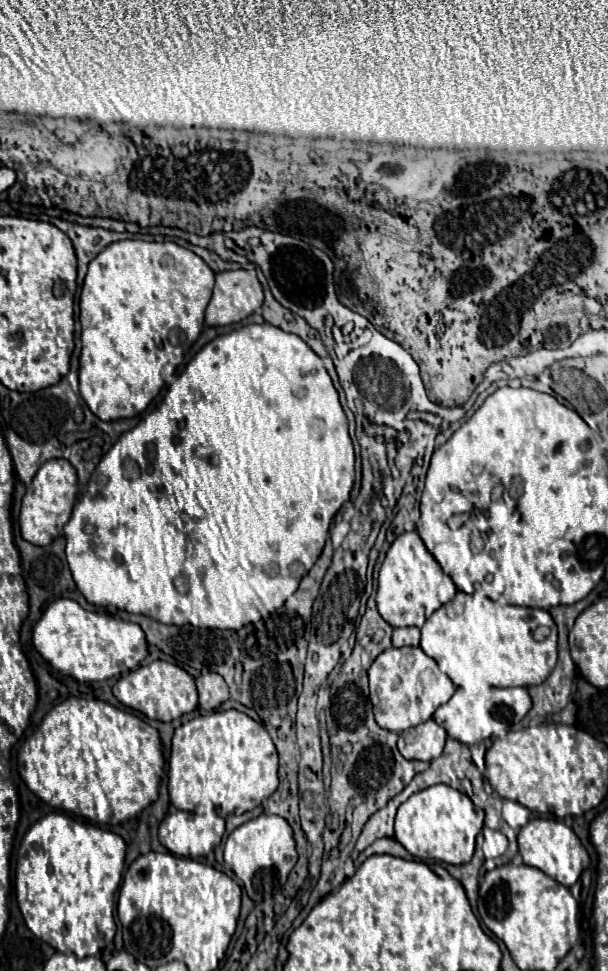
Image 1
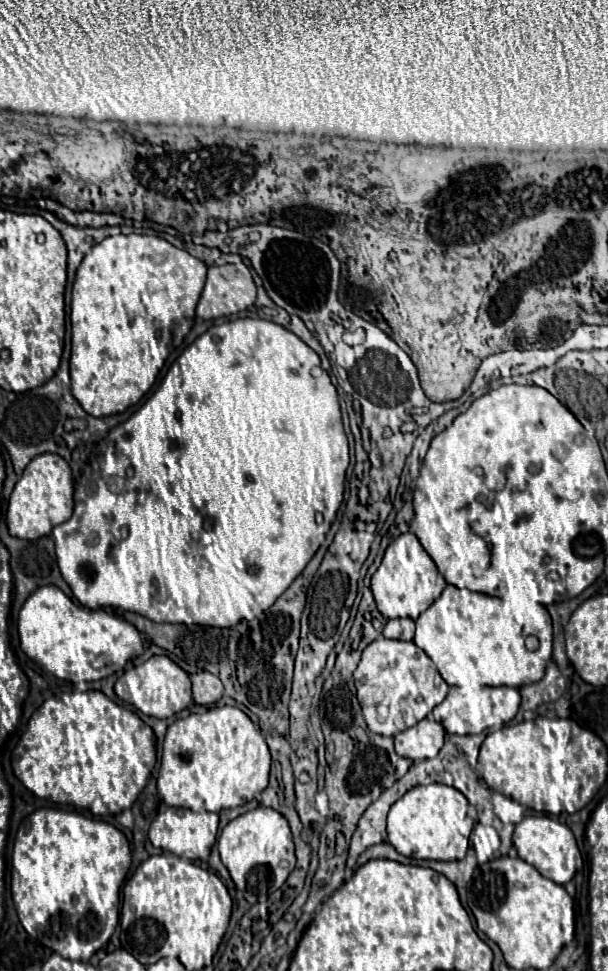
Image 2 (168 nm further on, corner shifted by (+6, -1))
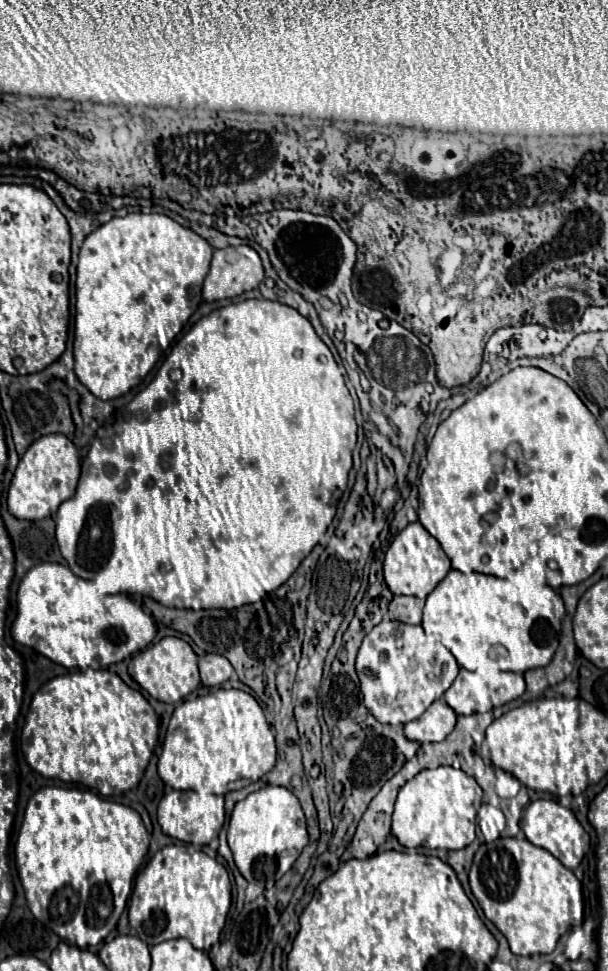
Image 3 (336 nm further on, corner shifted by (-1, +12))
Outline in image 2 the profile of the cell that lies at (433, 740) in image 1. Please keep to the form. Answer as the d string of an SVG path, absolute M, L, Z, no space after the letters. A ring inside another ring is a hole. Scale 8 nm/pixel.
M422 719L418 725L394 737L396 753L408 759L436 757L444 745L444 727L434 719Z

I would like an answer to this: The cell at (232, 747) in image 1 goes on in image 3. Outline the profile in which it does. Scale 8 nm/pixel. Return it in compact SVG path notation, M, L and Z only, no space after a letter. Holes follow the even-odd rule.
M213 690L195 700L183 700L171 716L167 736L163 740L163 750L157 762L161 780L175 790L195 790L209 794L227 794L239 790L263 778L275 766L275 738L271 726L265 720L259 702L243 690Z

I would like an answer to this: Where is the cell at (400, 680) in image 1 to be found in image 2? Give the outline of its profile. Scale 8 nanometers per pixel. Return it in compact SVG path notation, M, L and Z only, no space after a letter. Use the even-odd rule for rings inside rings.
M378 637L362 651L354 679L368 729L384 737L394 737L416 725L448 695L448 685L440 677L434 661L412 641L406 643Z

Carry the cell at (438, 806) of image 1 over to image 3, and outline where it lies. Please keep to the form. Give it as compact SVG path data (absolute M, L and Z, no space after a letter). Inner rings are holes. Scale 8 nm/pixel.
M453 766L421 770L397 796L393 811L393 836L405 848L445 848L459 850L476 838L477 812L483 791L475 778Z

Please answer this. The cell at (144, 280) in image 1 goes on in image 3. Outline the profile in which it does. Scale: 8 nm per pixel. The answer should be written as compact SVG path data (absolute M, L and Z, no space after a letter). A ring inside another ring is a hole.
M127 214L123 218L111 218L107 224L101 224L97 230L93 230L79 252L79 264L77 264L77 304L75 304L75 342L73 342L73 352L75 352L75 374L81 380L83 386L89 388L89 392L101 400L111 400L117 398L121 394L127 394L133 386L137 386L147 374L149 370L155 366L155 362L161 358L161 354L165 352L159 344L157 338L157 330L163 328L167 332L167 338L173 340L183 326L187 324L189 316L197 310L199 302L201 302L201 286L203 286L203 278L209 272L209 264L211 264L211 256L213 256L213 248L211 244L201 238L199 234L195 234L191 228L185 228L181 224L177 224L173 218L165 216L165 214Z

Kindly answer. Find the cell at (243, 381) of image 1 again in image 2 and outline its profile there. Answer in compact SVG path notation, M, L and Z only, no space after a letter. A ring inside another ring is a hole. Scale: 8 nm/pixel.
M248 317L226 321L222 325L210 327L178 359L172 358L170 351L154 385L136 405L116 415L96 418L104 419L109 429L114 429L108 433L108 437L104 437L108 443L98 443L96 453L90 457L82 473L82 479L74 491L76 501L72 517L52 529L58 567L64 581L70 585L72 595L89 609L120 607L144 615L156 623L234 627L242 619L262 621L268 607L274 605L274 601L304 571L306 563L322 545L344 495L346 469L350 463L349 445L342 427L336 389L330 381L330 375L320 369L318 355L292 331L272 321ZM317 513L323 515L321 524L314 521Z

